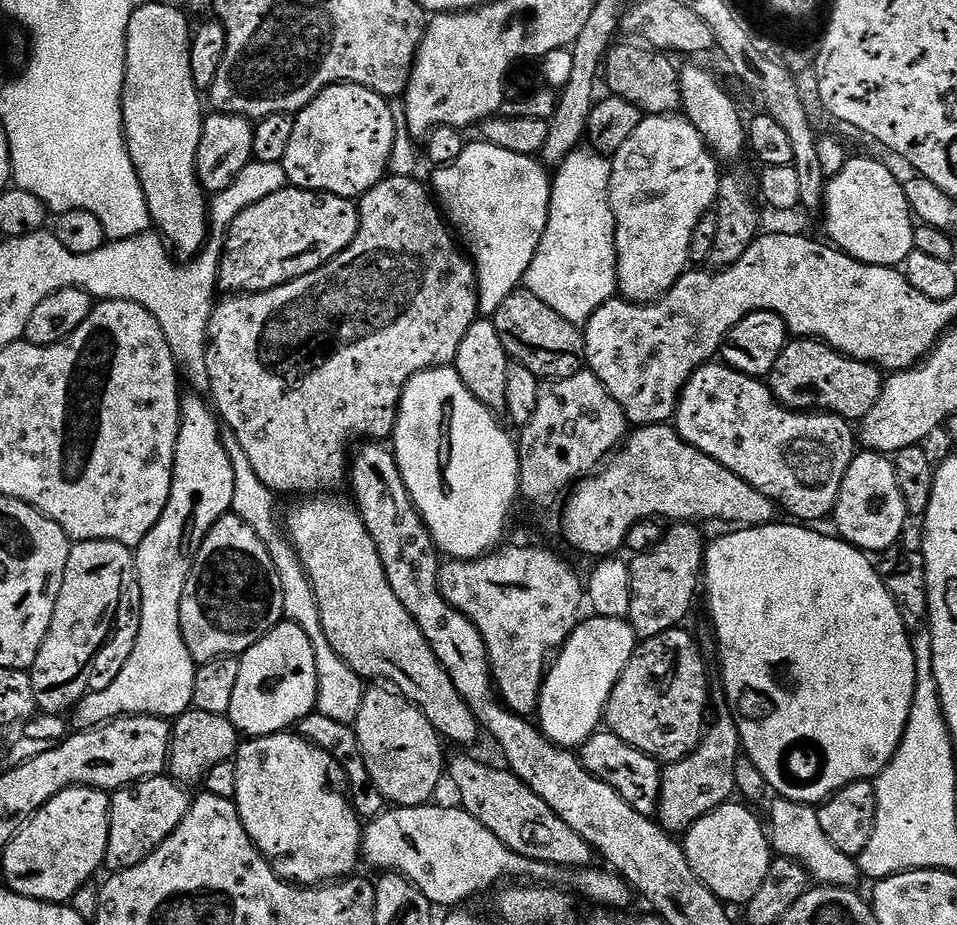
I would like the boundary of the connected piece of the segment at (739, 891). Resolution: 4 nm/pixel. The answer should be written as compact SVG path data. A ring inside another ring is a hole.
M729 802L718 806L710 814L706 814L696 824L688 829L683 837L684 853L690 862L690 866L694 870L694 874L698 874L698 878L705 884L708 889L714 893L725 905L732 904L747 905L750 898L754 898L754 894L758 894L758 886L762 886L762 878L766 878L766 874L770 870L774 859L774 853L770 847L770 836L760 825L760 820L751 812L743 803Z

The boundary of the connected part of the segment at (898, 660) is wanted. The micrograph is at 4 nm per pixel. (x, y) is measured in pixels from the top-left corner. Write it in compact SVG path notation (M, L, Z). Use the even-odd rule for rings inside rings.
M773 522L770 524L762 524L759 526L744 526L739 530L732 530L729 536L720 536L716 541L709 543L704 549L704 566L702 569L702 588L708 591L708 612L712 615L712 624L716 627L716 640L720 643L720 668L724 671L724 692L728 695L728 704L730 714L736 720L736 725L740 731L740 743L743 751L754 762L754 766L758 766L758 770L762 770L762 778L766 778L769 789L775 793L777 797L793 800L794 802L819 805L821 802L833 796L838 790L842 790L842 786L846 786L855 780L872 780L877 777L885 766L895 756L895 752L899 749L899 744L903 740L903 734L906 730L907 719L910 717L910 708L914 702L915 694L915 660L914 650L912 649L913 637L910 635L910 629L902 622L902 614L898 614L898 606L894 606L894 598L890 598L890 590L886 590L886 586L882 582L877 565L872 564L867 555L861 552L859 548L853 544L846 543L845 540L837 538L835 535L823 536L820 532L815 532L815 527L801 526L796 522L788 522L792 524L780 524L781 522Z

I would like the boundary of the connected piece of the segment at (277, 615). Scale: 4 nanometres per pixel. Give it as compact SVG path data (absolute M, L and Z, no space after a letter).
M231 514L223 516L200 543L192 558L186 590L182 590L180 629L186 650L190 650L197 665L219 656L240 656L283 620L282 582L278 582L278 570L274 570L274 562L266 546L262 546L262 538L258 538L258 534L254 534L254 530L250 530L242 518Z

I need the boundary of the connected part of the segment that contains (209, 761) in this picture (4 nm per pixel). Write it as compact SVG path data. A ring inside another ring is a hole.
M189 710L175 717L171 725L172 741L168 747L167 775L171 776L177 784L191 786L199 785L218 766L218 762L226 762L235 757L236 749L242 743L241 733L237 732L232 721L227 716L206 714Z

